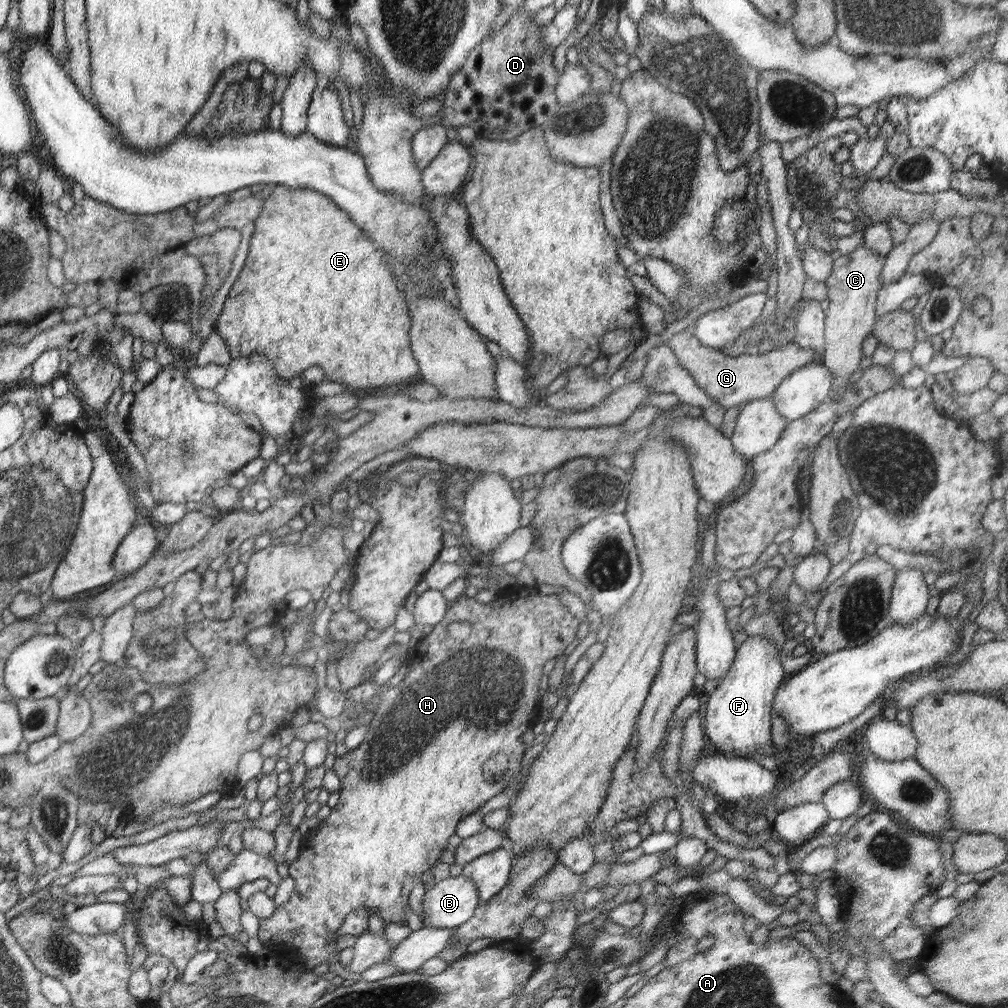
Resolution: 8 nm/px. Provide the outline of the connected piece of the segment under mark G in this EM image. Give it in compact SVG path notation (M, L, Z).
M690 331L676 333L670 337L664 344L668 345L677 356L679 362L684 365L689 373L695 376L696 384L707 392L720 406L728 410L739 404L745 404L748 401L770 398L774 391L780 386L780 383L795 370L810 363L820 362L817 358L817 352L814 349L805 349L798 346L794 342L786 343L780 346L774 346L767 353L759 354L757 352L748 355L730 356L719 350L714 350L706 346L702 346L694 334Z

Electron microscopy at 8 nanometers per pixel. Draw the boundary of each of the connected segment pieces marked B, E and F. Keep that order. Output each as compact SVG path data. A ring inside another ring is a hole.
M464 875L436 881L423 898L424 927L451 928L462 926L474 916L482 902L476 883Z
M275 185L273 187L272 194L268 196L268 198L263 200L263 210L259 214L259 217L255 220L255 232L252 233L252 236L249 240L249 253L248 258L246 259L244 268L240 271L239 278L236 280L236 283L232 287L229 295L224 303L224 307L222 309L222 314L219 315L217 320L217 333L221 334L222 337L226 340L227 345L231 349L231 354L234 358L245 357L251 355L252 353L262 353L263 355L267 355L269 359L274 363L275 370L283 379L291 379L294 377L300 377L304 370L306 370L310 366L320 366L322 368L323 373L325 374L326 381L330 382L339 382L342 384L347 384L349 389L353 388L376 388L376 386L396 386L396 384L400 384L402 388L414 381L420 380L419 376L419 366L416 362L416 359L413 357L409 342L409 330L411 327L411 316L409 313L409 306L407 305L407 296L405 295L404 284L396 278L395 264L388 261L385 256L382 256L382 252L377 248L374 242L371 241L371 238L367 235L366 231L364 231L355 221L350 217L347 211L344 211L342 207L340 207L333 199L328 198L325 194L320 194L320 191L306 189L306 188L288 188L286 185Z
M750 636L737 647L734 661L725 679L718 685L706 702L704 732L713 750L736 756L757 748L773 745L771 721L774 697L780 682L789 674L783 669L780 651L776 644L762 636Z

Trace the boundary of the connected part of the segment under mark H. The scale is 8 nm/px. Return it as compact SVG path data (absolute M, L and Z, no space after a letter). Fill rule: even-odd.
M535 587L514 588L508 594L497 597L487 604L480 603L474 597L468 597L466 594L460 595L451 602L446 616L442 620L442 624L452 622L470 622L472 633L464 641L458 642L450 637L440 640L440 634L436 634L436 630L434 630L430 636L424 636L423 640L412 649L411 657L405 662L412 668L405 675L403 681L394 686L380 686L376 694L379 703L373 710L374 717L368 725L363 742L355 749L340 753L340 757L336 759L332 768L341 781L338 804L331 808L327 819L320 821L316 834L310 834L306 837L306 840L302 842L302 848L299 848L298 857L289 865L289 876L296 881L294 894L286 904L277 906L269 917L259 919L260 927L257 937L263 946L285 950L306 968L323 968L332 962L333 955L338 954L338 948L336 948L336 939L331 941L331 934L334 934L342 926L346 914L350 914L356 908L368 908L369 912L379 914L379 917L383 918L386 924L406 923L404 906L408 903L410 891L416 884L427 880L425 875L434 864L439 862L442 852L446 850L448 838L452 834L456 834L457 824L465 816L474 817L474 813L487 800L494 798L496 794L500 794L506 787L510 786L520 773L523 753L527 748L520 738L530 727L539 729L541 723L540 715L543 711L538 701L538 687L540 678L544 674L544 664L552 658L561 656L566 647L574 642L578 628L580 628L580 621L560 604L557 595L540 594ZM293 930L297 930L297 933L293 937L289 937Z

